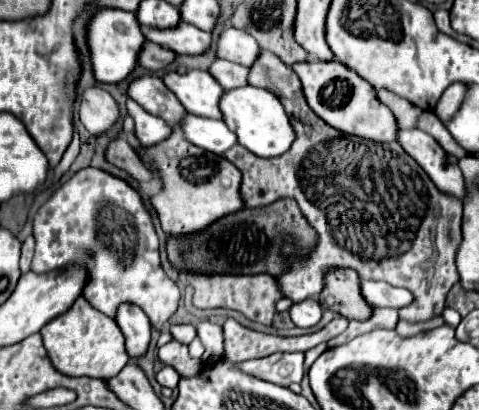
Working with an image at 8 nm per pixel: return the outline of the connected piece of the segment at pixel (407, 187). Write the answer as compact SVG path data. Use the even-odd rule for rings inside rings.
M262 50L250 68L248 80L252 86L270 90L280 98L292 126L298 128L298 138L294 146L278 158L254 156L240 144L222 156L242 172L240 192L248 208L266 206L280 198L294 198L302 214L310 220L310 226L320 234L310 258L294 262L290 270L278 278L286 298L294 302L316 298L318 292L322 292L322 284L326 284L326 272L340 266L354 268L362 280L384 280L392 286L408 288L414 294L414 302L400 310L400 320L420 322L442 316L446 294L458 282L456 252L458 244L462 244L462 204L438 192L426 172L402 152L398 142L384 144L384 170L372 170L370 174L354 172L354 158L350 160L346 156L350 136L314 114L302 96L302 82L296 72L288 64L282 64L272 52Z

